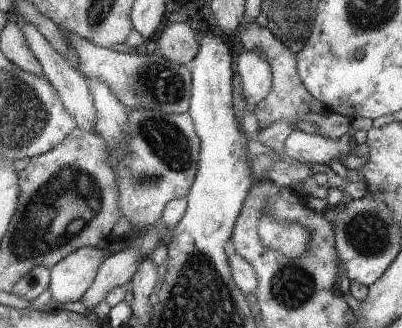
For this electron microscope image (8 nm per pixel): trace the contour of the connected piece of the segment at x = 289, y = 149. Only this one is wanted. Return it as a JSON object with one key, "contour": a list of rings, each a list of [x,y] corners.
{"contour":[[[293,130],[284,141],[284,156],[290,160],[296,160],[304,164],[329,164],[336,160],[342,162],[348,154],[351,154],[350,138],[347,133],[338,140],[332,140],[318,134],[305,133]]]}

